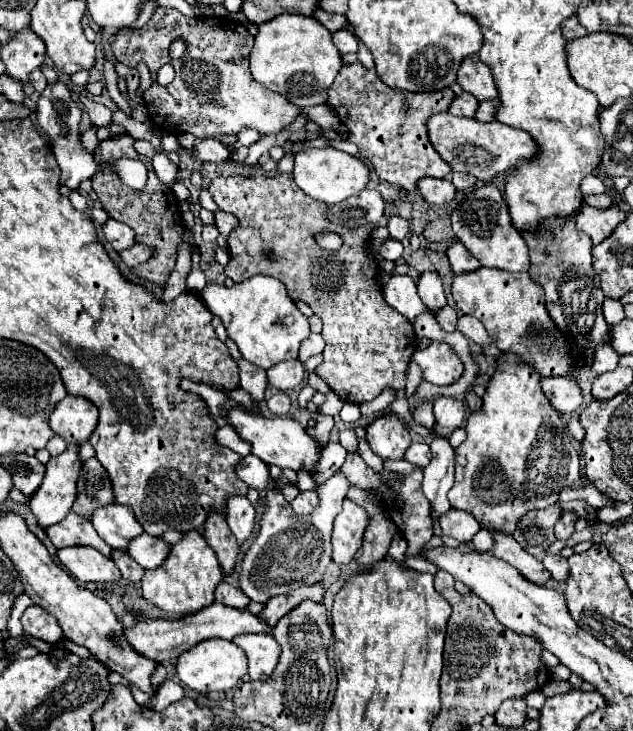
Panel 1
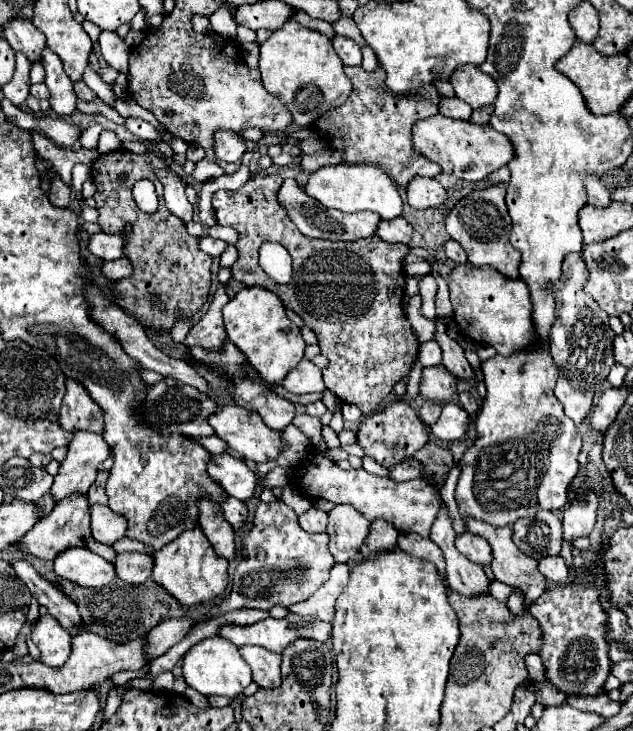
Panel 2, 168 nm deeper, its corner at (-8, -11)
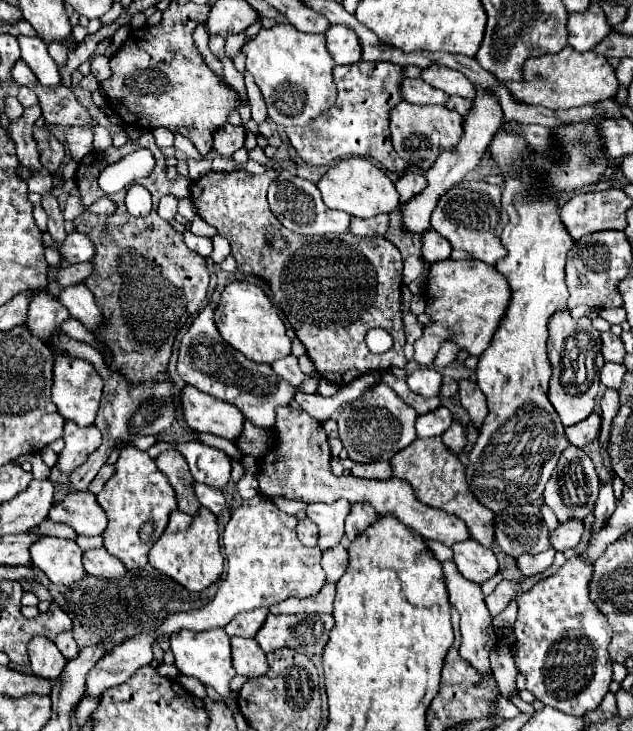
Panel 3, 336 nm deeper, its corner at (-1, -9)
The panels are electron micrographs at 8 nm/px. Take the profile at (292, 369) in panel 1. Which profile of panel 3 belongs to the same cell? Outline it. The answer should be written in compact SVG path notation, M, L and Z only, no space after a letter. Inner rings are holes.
M295 356L281 358L281 360L273 362L271 366L273 366L273 370L275 370L283 380L287 380L287 382L293 384L293 386L301 386L305 378L317 378L317 380L321 380L321 376L319 376L317 372L313 372L311 376L303 374L301 368L299 368L299 364L297 364L297 358L295 358Z

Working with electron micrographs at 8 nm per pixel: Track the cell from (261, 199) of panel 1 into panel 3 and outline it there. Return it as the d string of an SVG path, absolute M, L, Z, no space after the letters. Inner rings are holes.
M209 172L191 184L191 200L197 214L211 226L217 228L231 244L231 254L237 260L237 270L241 274L253 274L269 282L275 304L283 310L285 318L293 326L297 338L307 348L307 354L315 370L329 382L345 386L361 374L367 372L387 372L391 368L407 366L403 356L405 334L401 322L401 270L403 260L399 248L383 236L361 238L355 234L343 236L299 236L273 216L267 204L269 176L275 172L265 172L261 176L249 172ZM371 328L383 328L393 338L393 348L383 354L373 354L365 344L365 334Z

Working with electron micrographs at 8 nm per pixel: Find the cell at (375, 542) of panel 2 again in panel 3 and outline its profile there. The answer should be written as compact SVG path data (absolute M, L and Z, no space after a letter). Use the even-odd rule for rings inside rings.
M351 506L349 518L345 520L345 532L347 538L353 542L357 540L369 526L377 522L377 512L371 506Z

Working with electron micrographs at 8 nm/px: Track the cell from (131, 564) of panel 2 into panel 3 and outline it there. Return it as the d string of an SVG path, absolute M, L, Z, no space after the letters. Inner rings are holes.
M105 548L85 552L85 570L99 578L123 578L127 572L125 564L117 556L111 556Z

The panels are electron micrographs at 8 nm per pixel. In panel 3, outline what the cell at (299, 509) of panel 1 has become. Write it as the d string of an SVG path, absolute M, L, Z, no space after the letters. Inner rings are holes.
M303 518L299 524L297 524L297 534L299 534L299 540L305 544L305 546L317 546L317 524L311 522L309 518Z

